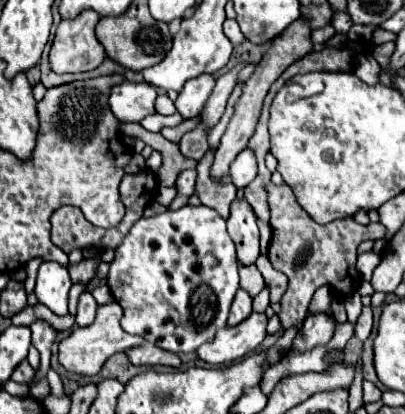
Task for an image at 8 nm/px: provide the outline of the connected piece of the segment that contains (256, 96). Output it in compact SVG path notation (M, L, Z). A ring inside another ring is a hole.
M300 17L298 21L294 21L286 31L282 31L282 33L272 41L270 49L264 53L264 57L262 57L260 63L256 65L252 77L244 83L242 97L240 97L238 103L234 105L234 115L232 115L232 119L230 119L230 123L228 123L228 129L226 129L224 135L222 135L220 147L218 147L216 157L214 157L214 165L212 165L212 169L210 169L210 175L212 175L214 181L220 179L220 177L224 177L224 175L228 175L228 167L230 167L230 163L234 161L234 157L236 157L242 149L246 149L248 139L252 137L254 127L256 127L256 123L258 123L260 109L262 109L262 101L264 101L264 97L266 97L270 85L286 71L288 65L292 65L294 61L302 59L304 55L308 55L308 53L312 51L312 45L314 45L314 43L312 43L312 39L310 39L310 33L312 33L312 27L310 27L310 23L308 23L306 17Z

